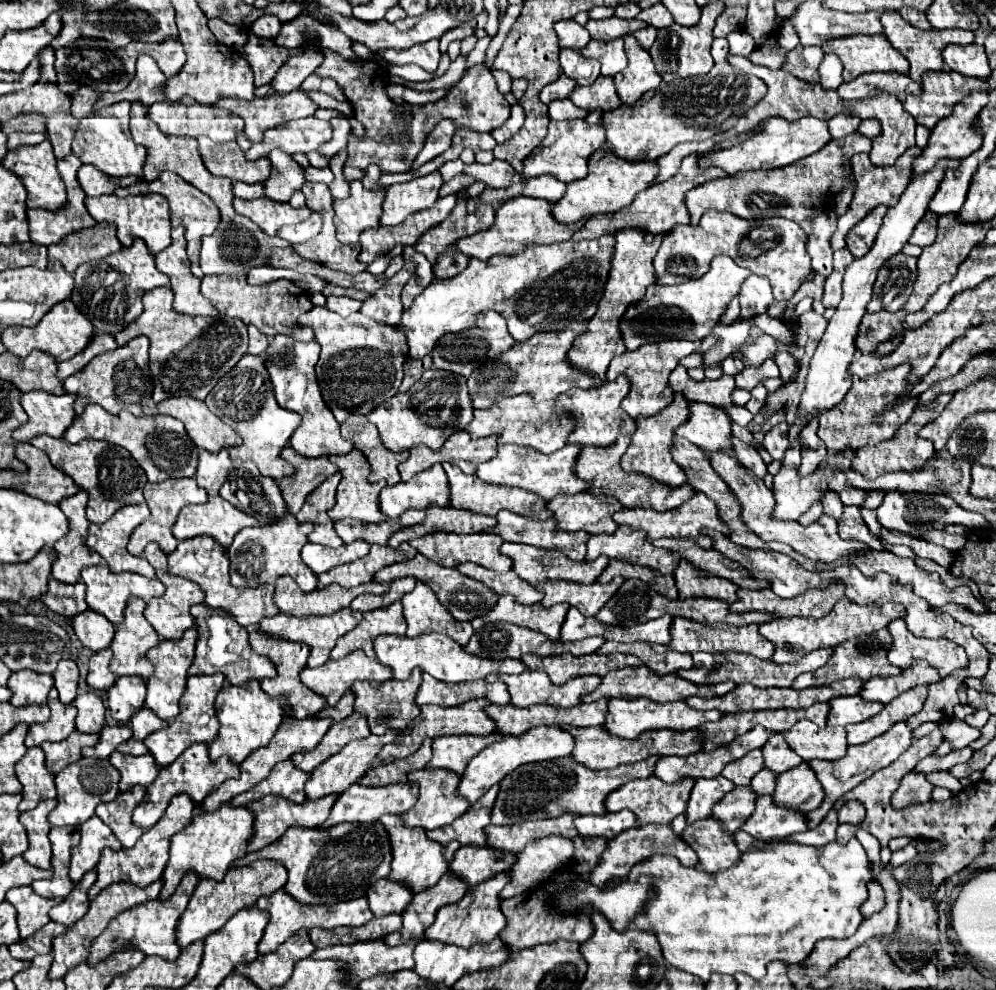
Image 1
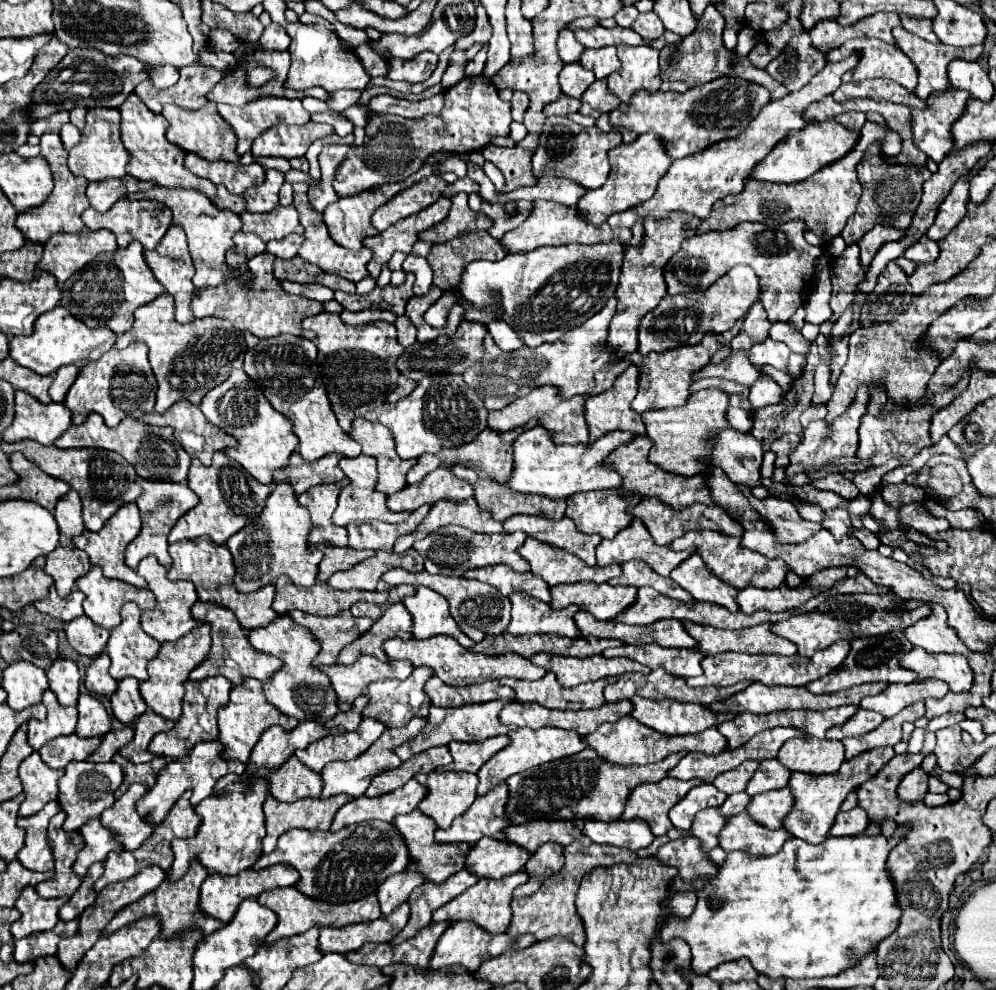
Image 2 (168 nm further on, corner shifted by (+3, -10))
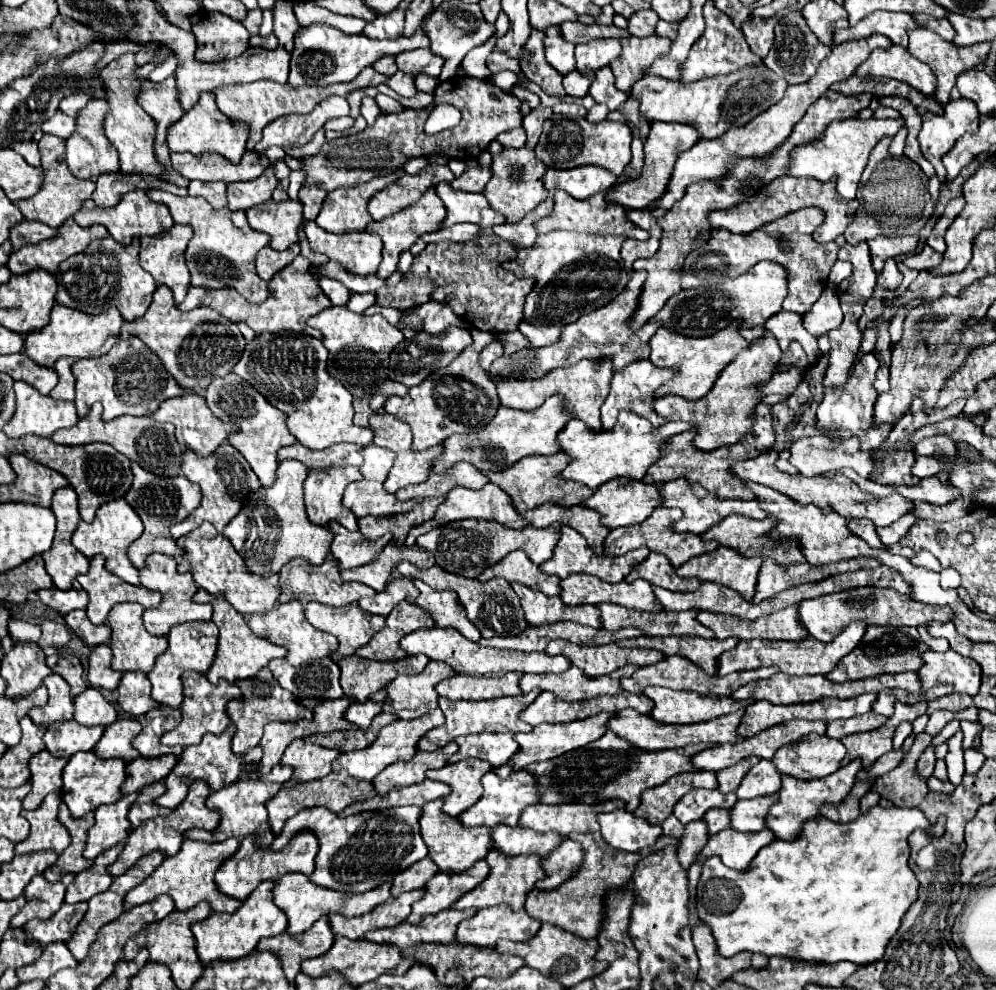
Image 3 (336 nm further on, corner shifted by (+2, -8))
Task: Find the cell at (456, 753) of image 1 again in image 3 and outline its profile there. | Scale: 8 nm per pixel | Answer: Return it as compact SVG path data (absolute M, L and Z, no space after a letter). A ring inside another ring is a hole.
M470 734L464 738L456 738L456 744L460 746L458 752L450 758L450 762L458 762L464 758L480 758L490 762L494 768L502 766L510 760L510 756L518 750L518 744L514 740L514 734Z

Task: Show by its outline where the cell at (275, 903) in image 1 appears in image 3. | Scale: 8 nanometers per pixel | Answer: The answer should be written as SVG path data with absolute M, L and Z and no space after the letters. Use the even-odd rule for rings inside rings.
M286 874L284 878L278 878L274 882L272 894L274 894L274 904L286 914L288 918L288 934L302 934L306 932L318 918L338 912L342 916L364 916L368 912L372 912L376 906L384 904L390 894L388 894L388 882L376 890L372 890L372 894L336 894L334 890L320 890L320 886L312 886L312 882L308 882L308 876L304 874Z

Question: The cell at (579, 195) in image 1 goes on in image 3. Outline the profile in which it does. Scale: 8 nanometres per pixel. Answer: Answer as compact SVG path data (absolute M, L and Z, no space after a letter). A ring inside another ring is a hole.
M652 122L650 132L648 132L646 142L644 142L644 168L642 168L642 172L634 178L628 178L626 182L616 182L606 192L606 202L620 204L622 208L630 208L630 210L650 206L664 192L664 186L668 184L668 178L672 174L672 166L676 164L676 158L684 150L692 148L696 142L698 142L698 134L696 134L696 130L692 130L692 126L670 124L670 122Z

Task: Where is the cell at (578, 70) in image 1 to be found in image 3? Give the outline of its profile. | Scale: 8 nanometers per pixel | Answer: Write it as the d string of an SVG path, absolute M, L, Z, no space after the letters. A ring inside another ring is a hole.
M572 70L564 76L564 90L574 98L582 98L588 94L592 80L594 80L594 74L582 74L578 70Z

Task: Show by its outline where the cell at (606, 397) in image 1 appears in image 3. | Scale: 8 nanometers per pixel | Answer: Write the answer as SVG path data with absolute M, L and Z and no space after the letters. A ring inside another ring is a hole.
M648 360L632 362L632 366L626 366L624 370L614 372L610 394L608 394L606 402L600 408L600 412L602 412L602 432L610 430L616 424L616 416L618 416L620 410L632 410L634 414L650 420L652 426L662 426L666 420L654 414L654 410L652 410L652 402L654 402L652 394L660 384L668 382L670 378L672 378L672 370L660 370L660 368L652 366L652 362L648 362Z

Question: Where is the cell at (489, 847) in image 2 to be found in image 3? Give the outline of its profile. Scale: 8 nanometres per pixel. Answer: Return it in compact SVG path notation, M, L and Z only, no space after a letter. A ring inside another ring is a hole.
M496 826L492 830L492 850L502 854L518 856L518 854L538 854L546 856L560 844L558 834L532 834L532 830L520 830L520 826Z

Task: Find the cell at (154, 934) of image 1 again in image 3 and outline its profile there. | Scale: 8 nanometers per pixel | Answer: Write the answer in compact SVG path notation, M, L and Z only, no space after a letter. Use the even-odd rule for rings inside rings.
M230 838L224 842L216 842L216 844L206 844L206 842L194 842L194 840L184 840L182 848L176 856L166 858L152 874L148 880L144 880L140 886L132 888L126 898L124 898L124 910L130 910L138 904L144 902L152 902L162 894L168 894L174 900L174 908L176 910L190 910L194 908L198 902L208 902L210 910L214 912L228 912L234 914L242 902L236 902L232 898L224 898L224 894L216 894L216 884L212 884L212 876L218 870L218 866L230 858L236 850L238 850L238 840Z

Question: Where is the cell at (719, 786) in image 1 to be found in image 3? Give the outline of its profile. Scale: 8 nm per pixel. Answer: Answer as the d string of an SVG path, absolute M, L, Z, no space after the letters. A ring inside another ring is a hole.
M690 790L676 806L674 816L688 824L690 820L698 820L706 814L710 808L732 808L736 804L736 794L722 794L720 790Z

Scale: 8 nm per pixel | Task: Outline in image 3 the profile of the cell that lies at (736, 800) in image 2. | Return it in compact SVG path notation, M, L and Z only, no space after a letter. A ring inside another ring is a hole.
M712 808L708 810L708 814L704 814L704 820L708 824L710 834L720 832L722 828L730 826L730 810L722 810L722 808Z

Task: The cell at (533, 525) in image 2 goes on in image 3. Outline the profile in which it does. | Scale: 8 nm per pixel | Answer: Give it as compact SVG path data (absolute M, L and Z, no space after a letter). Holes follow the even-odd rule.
M580 506L572 508L568 526L572 526L576 532L580 532L586 538L588 546L594 550L596 556L602 556L602 542L604 542L608 530L604 530L604 526L600 526L600 518L596 518L596 514L592 514L592 510L584 510Z

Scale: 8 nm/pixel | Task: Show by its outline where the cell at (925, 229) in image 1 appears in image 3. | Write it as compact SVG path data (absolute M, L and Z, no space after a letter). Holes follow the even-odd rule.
M924 244L922 252L912 254L912 256L906 256L906 258L904 258L904 264L906 264L908 268L916 268L916 270L934 268L934 266L938 266L940 262L942 262L942 254L940 254L940 252L936 252L936 250L932 250L928 244Z

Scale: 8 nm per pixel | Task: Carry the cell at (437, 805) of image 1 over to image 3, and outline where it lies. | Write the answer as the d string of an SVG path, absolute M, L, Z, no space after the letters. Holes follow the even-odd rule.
M466 758L456 764L446 764L440 770L428 770L426 778L440 780L452 788L452 792L444 798L442 810L448 816L458 816L460 812L468 810L472 804L476 804L482 796L482 784L480 778L492 770L488 762L478 758Z

